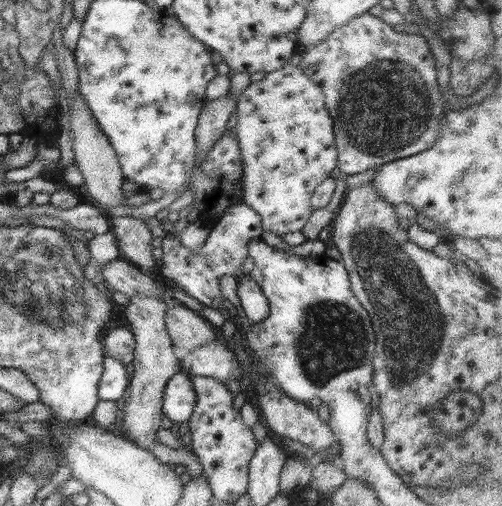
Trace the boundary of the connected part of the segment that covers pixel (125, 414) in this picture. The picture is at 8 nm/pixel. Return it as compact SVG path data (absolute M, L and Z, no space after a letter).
M131 296L129 297L128 304L125 306L123 316L125 316L126 322L129 322L129 330L134 338L134 353L132 367L133 376L129 381L129 388L125 394L125 405L123 405L122 412L118 413L118 420L115 431L123 438L127 438L129 442L139 446L139 448L145 448L149 450L161 464L182 464L185 466L186 473L190 476L199 475L202 472L202 466L197 460L197 456L192 451L187 451L183 448L172 449L156 441L155 432L160 428L160 422L162 418L162 402L163 391L165 385L171 376L180 372L180 362L173 354L173 344L167 330L165 328L165 313L167 313L167 307L171 304L166 304L163 298L151 298L151 296Z

